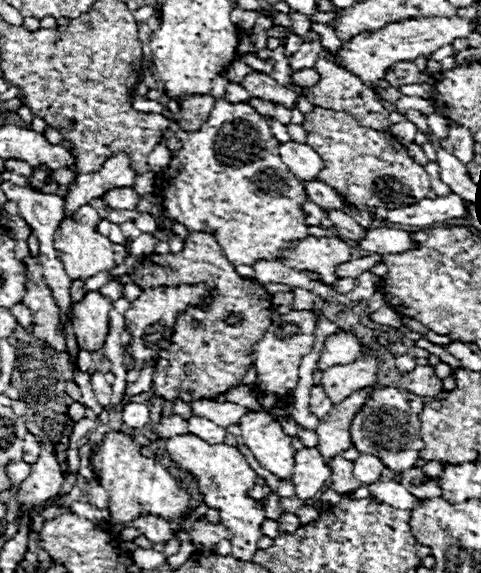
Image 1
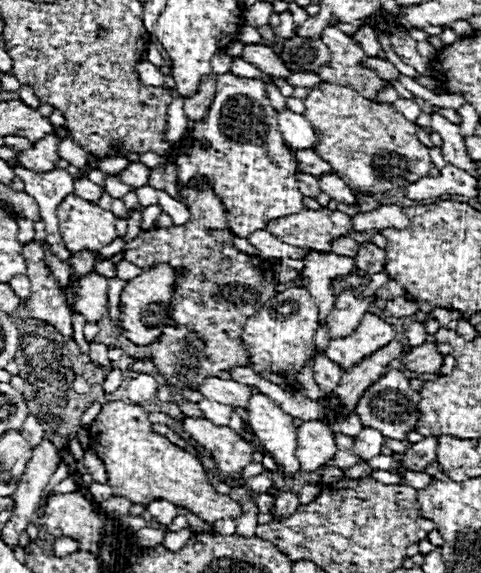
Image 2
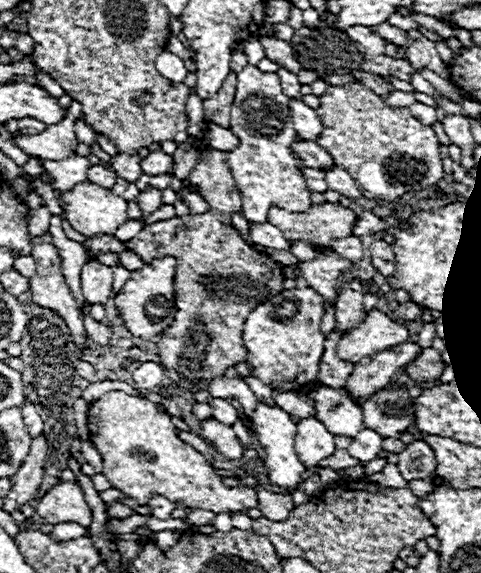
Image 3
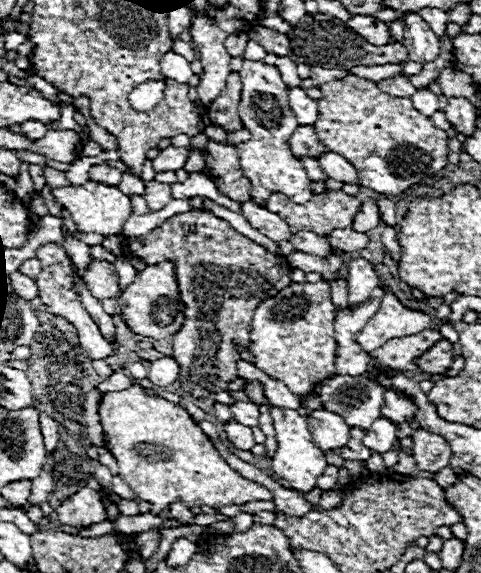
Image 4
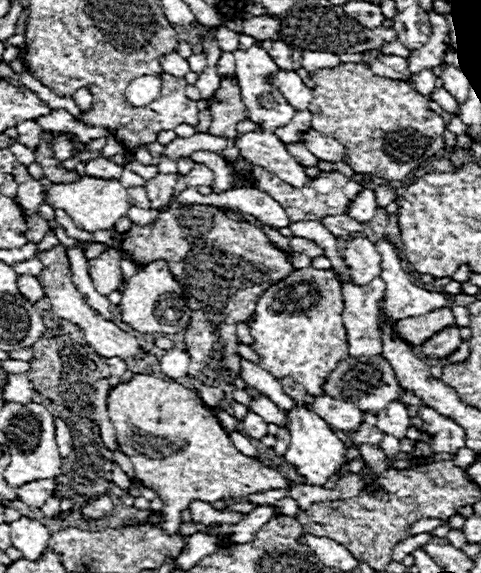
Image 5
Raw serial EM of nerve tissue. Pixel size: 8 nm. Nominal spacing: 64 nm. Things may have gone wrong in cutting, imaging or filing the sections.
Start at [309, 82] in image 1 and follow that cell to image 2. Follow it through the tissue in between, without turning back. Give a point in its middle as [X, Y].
[302, 56]

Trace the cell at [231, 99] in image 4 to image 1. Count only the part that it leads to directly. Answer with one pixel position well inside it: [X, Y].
[196, 110]

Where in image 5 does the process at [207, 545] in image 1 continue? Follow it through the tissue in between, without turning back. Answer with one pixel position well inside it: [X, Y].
[177, 447]

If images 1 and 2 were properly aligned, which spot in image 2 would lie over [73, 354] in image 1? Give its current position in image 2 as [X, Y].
[77, 330]

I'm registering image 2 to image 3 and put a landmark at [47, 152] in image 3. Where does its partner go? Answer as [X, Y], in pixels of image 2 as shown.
[31, 168]

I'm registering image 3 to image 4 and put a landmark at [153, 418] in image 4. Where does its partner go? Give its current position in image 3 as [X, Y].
[138, 419]

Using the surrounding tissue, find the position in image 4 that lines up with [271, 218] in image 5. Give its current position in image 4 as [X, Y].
[268, 229]

